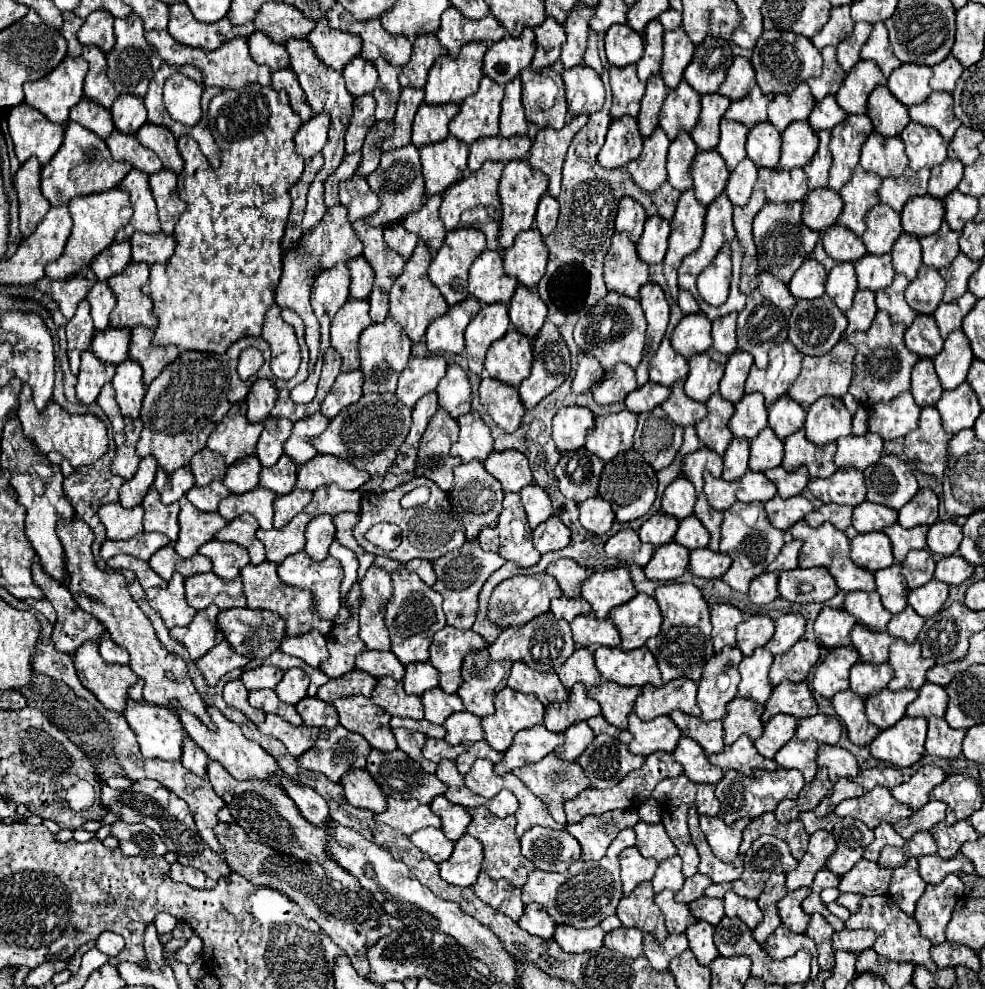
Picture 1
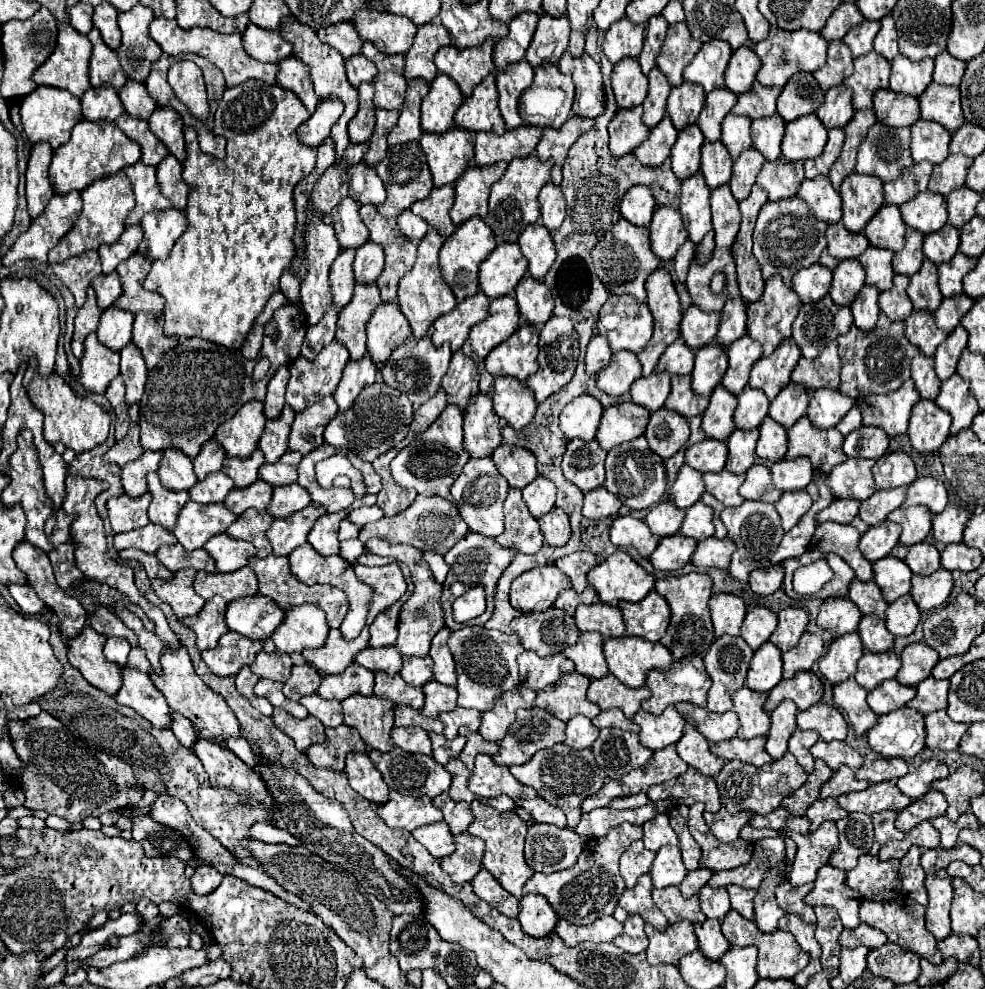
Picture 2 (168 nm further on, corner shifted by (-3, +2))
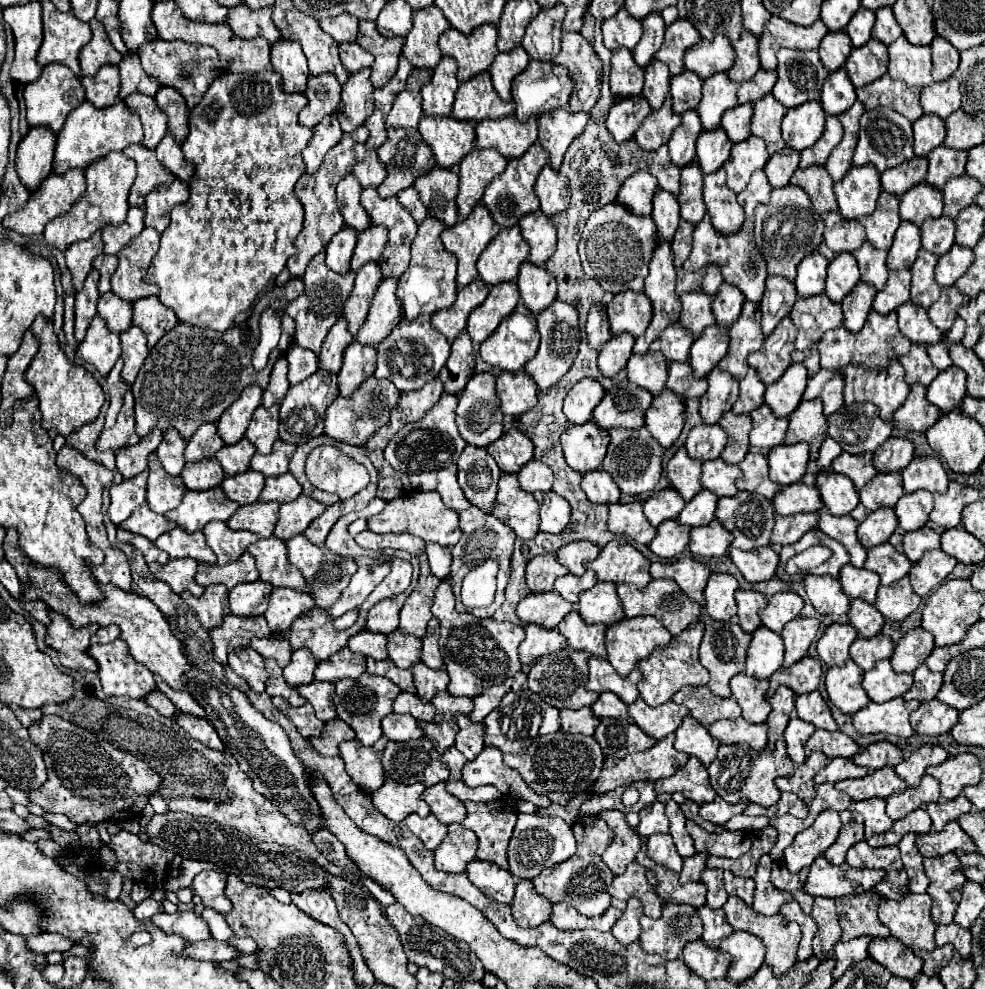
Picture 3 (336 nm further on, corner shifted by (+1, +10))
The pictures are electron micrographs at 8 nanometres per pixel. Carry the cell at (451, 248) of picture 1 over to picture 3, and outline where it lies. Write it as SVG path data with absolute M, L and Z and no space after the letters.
M478 204L468 218L442 232L444 248L458 258L458 288L464 288L478 278L478 256L498 232L500 226L492 220L484 204Z

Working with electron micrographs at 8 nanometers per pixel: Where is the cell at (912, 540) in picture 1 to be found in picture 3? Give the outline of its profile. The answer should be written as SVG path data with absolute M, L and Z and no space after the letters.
M932 492L904 494L894 506L900 528L906 532L922 528L928 522L928 514L932 512L932 506L934 506Z

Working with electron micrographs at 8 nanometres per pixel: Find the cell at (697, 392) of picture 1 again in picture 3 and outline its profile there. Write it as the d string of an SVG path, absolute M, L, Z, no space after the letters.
M718 324L708 326L690 348L690 364L696 378L706 378L706 374L724 358L728 350L728 328L718 328Z

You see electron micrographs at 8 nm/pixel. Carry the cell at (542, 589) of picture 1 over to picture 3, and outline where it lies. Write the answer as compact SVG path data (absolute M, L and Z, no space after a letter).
M552 554L534 556L526 566L526 582L530 592L548 592L554 588L558 576L568 574L568 568L556 560Z

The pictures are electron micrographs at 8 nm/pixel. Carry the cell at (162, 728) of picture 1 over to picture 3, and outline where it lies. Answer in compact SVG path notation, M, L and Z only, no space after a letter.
M118 638L110 644L90 646L88 656L98 664L98 676L108 696L144 698L154 686L154 674L132 660L128 646Z

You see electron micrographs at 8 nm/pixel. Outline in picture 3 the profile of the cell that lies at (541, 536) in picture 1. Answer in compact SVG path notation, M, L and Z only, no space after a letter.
M552 490L536 492L534 498L540 504L540 530L560 534L570 522L570 504Z

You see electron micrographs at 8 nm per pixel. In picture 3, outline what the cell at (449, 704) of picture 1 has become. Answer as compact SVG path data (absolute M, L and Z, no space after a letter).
M416 662L412 666L412 676L414 676L414 686L422 702L430 702L436 692L446 690L448 686L448 674L444 668L432 670L422 662Z

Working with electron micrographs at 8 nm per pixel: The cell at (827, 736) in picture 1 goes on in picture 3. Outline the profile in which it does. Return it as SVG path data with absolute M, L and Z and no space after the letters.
M814 690L812 694L800 694L796 698L796 712L800 718L804 718L806 722L814 724L816 728L824 728L824 730L838 730L828 704L822 700L820 692Z

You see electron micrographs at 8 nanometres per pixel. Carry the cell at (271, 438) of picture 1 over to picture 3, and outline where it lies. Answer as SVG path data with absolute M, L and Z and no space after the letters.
M274 404L272 408L258 406L248 424L246 438L256 446L260 454L268 454L274 440L278 438L278 408L278 404Z

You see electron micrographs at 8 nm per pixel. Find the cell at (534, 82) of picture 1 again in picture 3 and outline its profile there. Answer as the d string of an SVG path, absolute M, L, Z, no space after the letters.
M532 60L528 68L516 76L512 96L516 102L516 118L528 120L530 116L540 116L548 110L556 110L568 104L568 98L572 94L574 82L568 76L568 70L564 66L556 66L552 62L536 62Z

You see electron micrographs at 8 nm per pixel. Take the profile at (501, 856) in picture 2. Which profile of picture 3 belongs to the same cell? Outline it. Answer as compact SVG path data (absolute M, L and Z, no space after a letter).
M492 800L482 804L466 802L464 806L466 818L462 826L470 828L478 836L476 858L494 862L506 870L506 848L516 824L516 808L506 800Z

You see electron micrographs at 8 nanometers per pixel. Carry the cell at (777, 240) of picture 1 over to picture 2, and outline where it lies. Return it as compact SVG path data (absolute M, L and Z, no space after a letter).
M798 196L766 202L760 208L760 214L754 226L754 256L762 266L764 278L780 274L784 278L784 284L792 286L790 284L792 276L798 270L808 268L810 264L816 264L824 248L826 248L826 224L814 218L806 202L800 200Z

